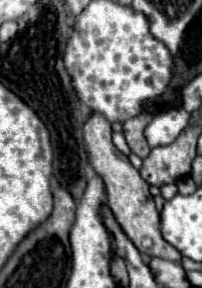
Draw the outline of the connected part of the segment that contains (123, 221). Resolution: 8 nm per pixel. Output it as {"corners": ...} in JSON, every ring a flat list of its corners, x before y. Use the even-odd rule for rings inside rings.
{"corners":[[88,114,84,120,84,144,88,162,94,168,94,172,102,178,108,206,112,208,118,224,128,234,128,238,134,242,134,246,148,256,158,256,164,260,180,262,180,252,170,246,162,234,160,234,160,216,154,206,154,200,148,192,148,184,142,180,140,172,130,164,130,160,112,144,112,128,110,122,100,114]]}

